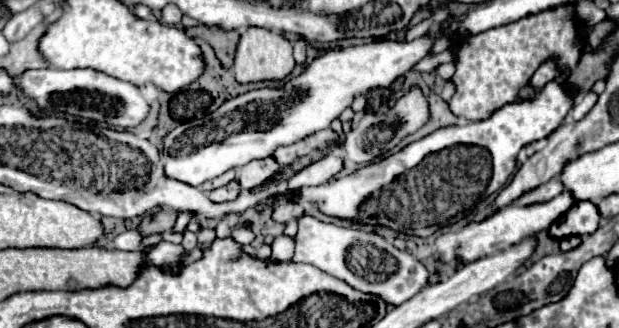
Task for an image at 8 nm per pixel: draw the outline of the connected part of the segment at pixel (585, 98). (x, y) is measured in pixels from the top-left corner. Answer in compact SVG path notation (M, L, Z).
M589 90L589 92L579 95L565 120L568 121L570 116L575 122L585 118L585 114L591 110L591 106L595 106L595 102L597 102L597 94L593 92L593 90Z

